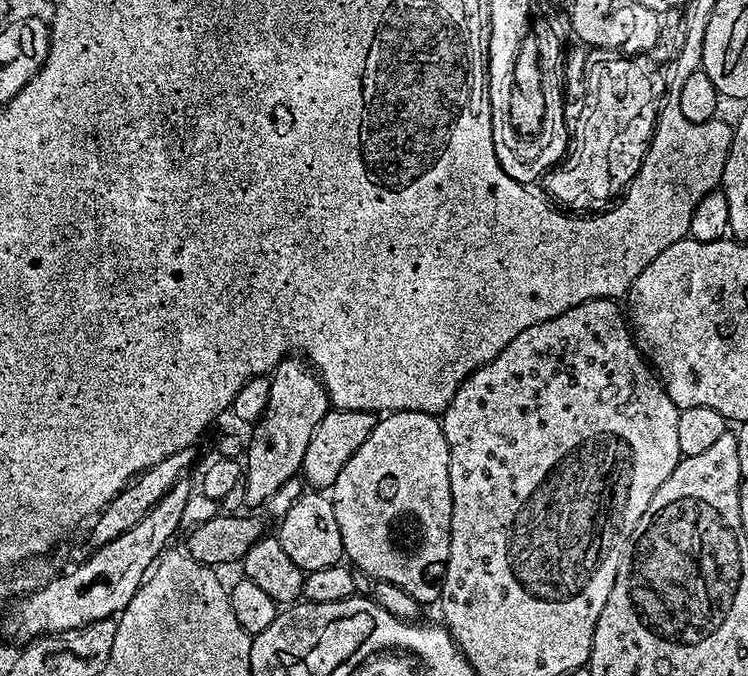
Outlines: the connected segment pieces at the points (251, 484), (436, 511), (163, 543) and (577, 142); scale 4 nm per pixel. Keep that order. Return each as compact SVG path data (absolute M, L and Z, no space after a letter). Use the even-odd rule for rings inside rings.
M285 358L270 373L270 402L251 429L252 441L247 441L245 505L267 505L270 494L301 471L307 443L330 405L324 383L303 359Z
M393 412L377 419L371 434L358 446L357 452L351 456L331 486L330 499L334 506L334 518L338 518L338 530L342 530L342 546L345 557L351 567L362 570L373 581L394 582L394 586L402 586L406 594L410 594L422 606L435 605L440 599L440 591L444 585L444 571L448 565L450 554L450 534L452 533L452 495L450 494L450 454L444 433L444 425L431 412Z
M191 479L178 481L130 530L118 534L110 542L99 545L89 560L84 560L73 572L65 576L57 575L42 588L25 595L12 608L12 617L4 624L8 636L17 636L27 641L38 636L51 636L57 632L73 632L90 626L99 620L119 617L124 607L134 598L134 594L144 585L150 569L164 555L172 535L182 528L182 513L186 501L194 491Z
M623 54L613 56L616 56L613 60L604 60L593 66L592 73L588 76L588 93L584 96L584 105L576 116L576 124L574 120L570 128L568 150L563 160L542 177L543 195L553 205L572 214L603 213L638 174L652 142L652 133L656 131L658 109L661 107L662 93L666 87L665 77L662 72L660 76L658 69L651 68L644 58Z

